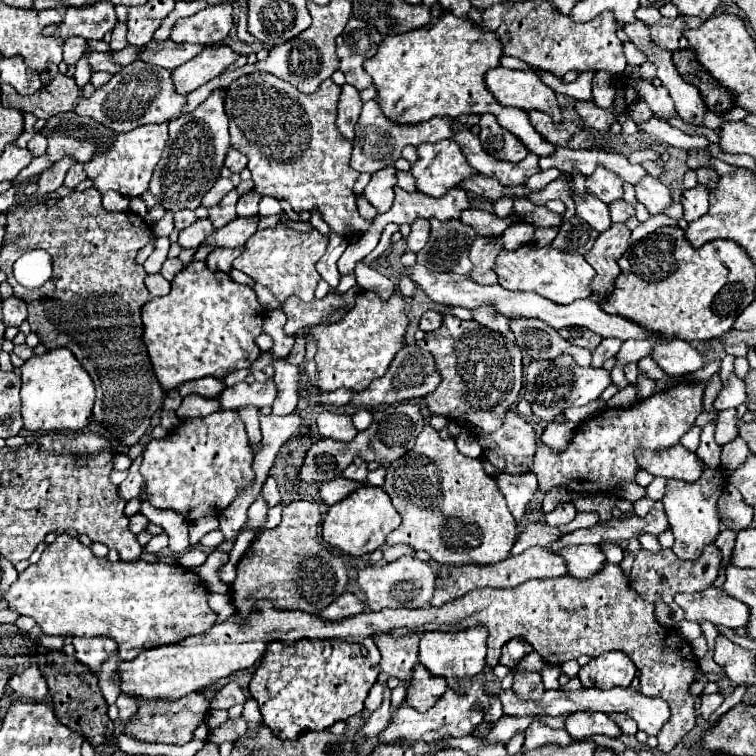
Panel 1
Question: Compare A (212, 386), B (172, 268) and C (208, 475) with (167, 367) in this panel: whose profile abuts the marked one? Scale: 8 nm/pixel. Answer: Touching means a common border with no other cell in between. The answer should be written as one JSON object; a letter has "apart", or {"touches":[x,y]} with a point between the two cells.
{"A":{"touches":[201,378]},"B":{"touches":[176,273]},"C":"apart"}

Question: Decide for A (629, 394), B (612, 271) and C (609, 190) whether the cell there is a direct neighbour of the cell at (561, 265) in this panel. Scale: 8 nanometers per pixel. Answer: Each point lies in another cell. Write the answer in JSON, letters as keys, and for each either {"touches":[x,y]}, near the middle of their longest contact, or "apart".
{"A":"apart","B":{"touches":[593,276]},"C":"apart"}

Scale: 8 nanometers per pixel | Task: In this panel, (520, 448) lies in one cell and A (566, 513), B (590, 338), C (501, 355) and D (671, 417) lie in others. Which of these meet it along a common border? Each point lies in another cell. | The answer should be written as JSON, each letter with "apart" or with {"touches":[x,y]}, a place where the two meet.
{"A":"apart","B":"apart","C":{"touches":[499,428]},"D":{"touches":[533,455]}}

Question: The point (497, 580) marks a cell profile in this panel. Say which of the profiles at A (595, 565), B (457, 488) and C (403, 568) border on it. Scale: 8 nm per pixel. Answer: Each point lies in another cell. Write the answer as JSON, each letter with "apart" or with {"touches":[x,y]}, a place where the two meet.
{"A":{"touches":[565,562]},"B":{"touches":[476,563]},"C":{"touches":[434,589]}}

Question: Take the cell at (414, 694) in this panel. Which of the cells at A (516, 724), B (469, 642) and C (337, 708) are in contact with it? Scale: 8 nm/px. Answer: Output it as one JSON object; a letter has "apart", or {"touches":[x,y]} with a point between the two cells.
{"A":"apart","B":{"touches":[433,674]},"C":"apart"}

